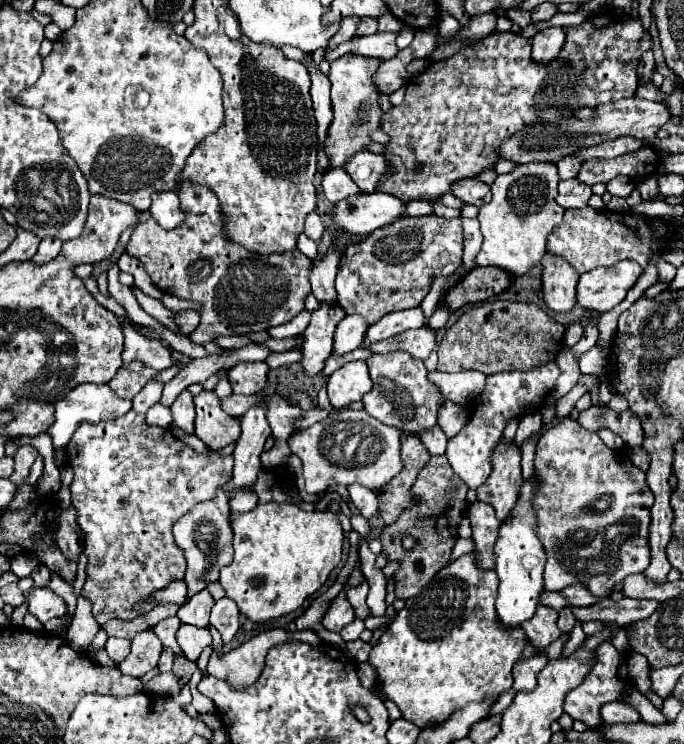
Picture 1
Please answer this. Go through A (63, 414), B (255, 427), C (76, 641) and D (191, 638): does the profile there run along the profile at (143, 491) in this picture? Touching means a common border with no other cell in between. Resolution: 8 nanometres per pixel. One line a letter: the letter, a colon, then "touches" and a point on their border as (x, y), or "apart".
A: touches (95, 423)
B: touches (232, 471)
C: touches (91, 610)
D: apart

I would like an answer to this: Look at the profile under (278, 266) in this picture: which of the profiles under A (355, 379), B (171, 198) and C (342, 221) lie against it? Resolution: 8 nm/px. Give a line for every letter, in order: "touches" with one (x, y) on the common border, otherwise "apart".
A: apart
B: touches (180, 209)
C: apart

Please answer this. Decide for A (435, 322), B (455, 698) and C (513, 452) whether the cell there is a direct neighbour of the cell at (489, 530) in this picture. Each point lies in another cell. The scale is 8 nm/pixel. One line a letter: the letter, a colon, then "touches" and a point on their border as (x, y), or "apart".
A: apart
B: touches (479, 564)
C: touches (492, 507)

